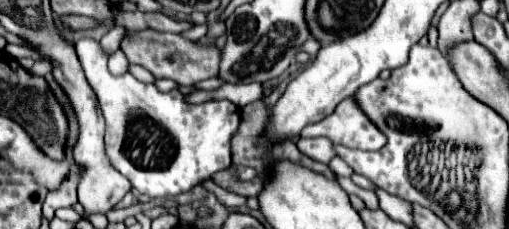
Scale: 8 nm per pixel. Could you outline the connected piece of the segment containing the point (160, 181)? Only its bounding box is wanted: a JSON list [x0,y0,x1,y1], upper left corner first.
[76,38,242,200]

